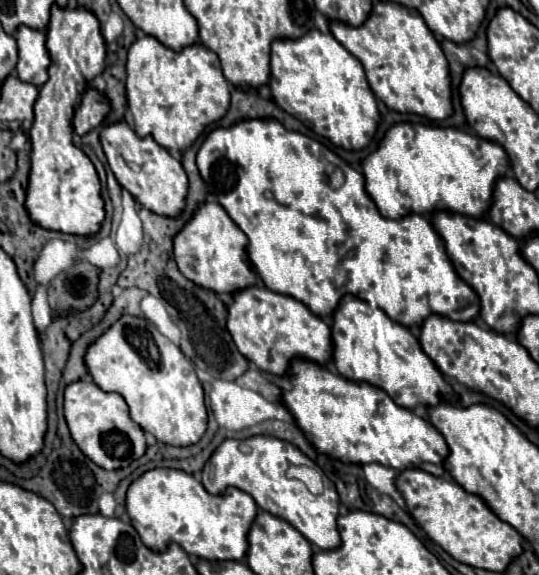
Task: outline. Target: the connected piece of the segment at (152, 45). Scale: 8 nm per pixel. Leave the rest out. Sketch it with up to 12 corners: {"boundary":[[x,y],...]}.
{"boundary":[[132,43],[140,137],[186,151],[230,107],[216,53]]}

